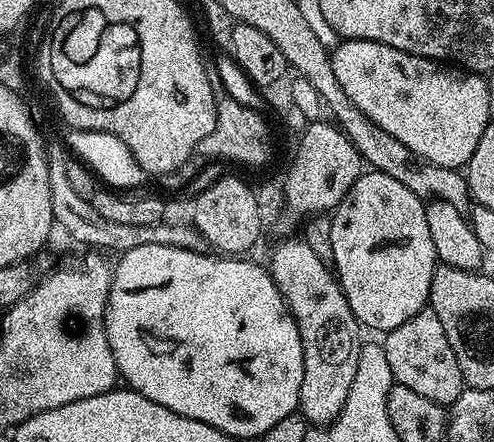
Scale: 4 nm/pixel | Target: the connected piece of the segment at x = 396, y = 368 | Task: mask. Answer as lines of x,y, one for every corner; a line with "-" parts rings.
422,308
419,314
403,322
403,326
395,326
395,330
384,333
383,343
387,354
387,366
391,366
394,381
407,386
407,390
415,390
415,394
423,394
423,398
431,398
431,402
442,406
452,406
459,394
465,391
467,385
459,370
459,358
455,358
455,350
451,350
451,342
447,342
447,334
433,308

